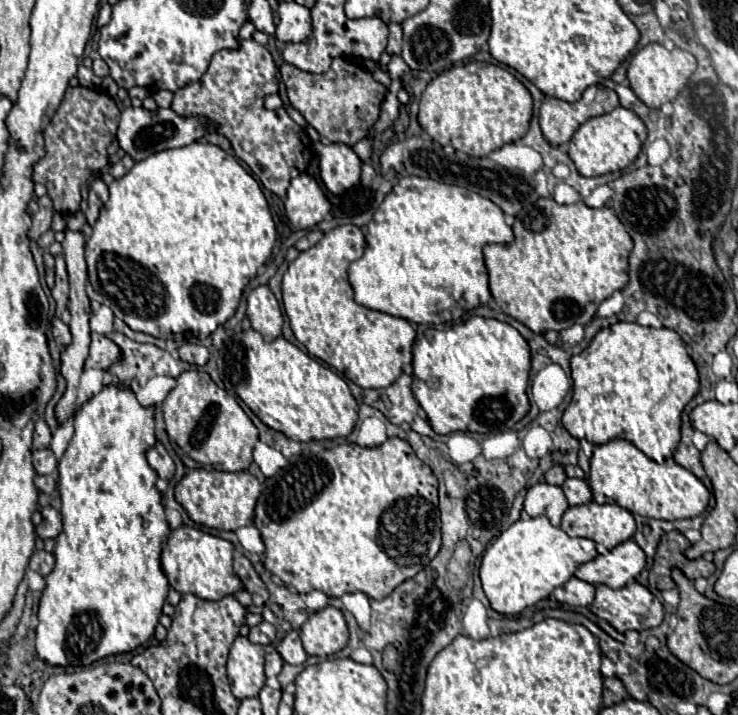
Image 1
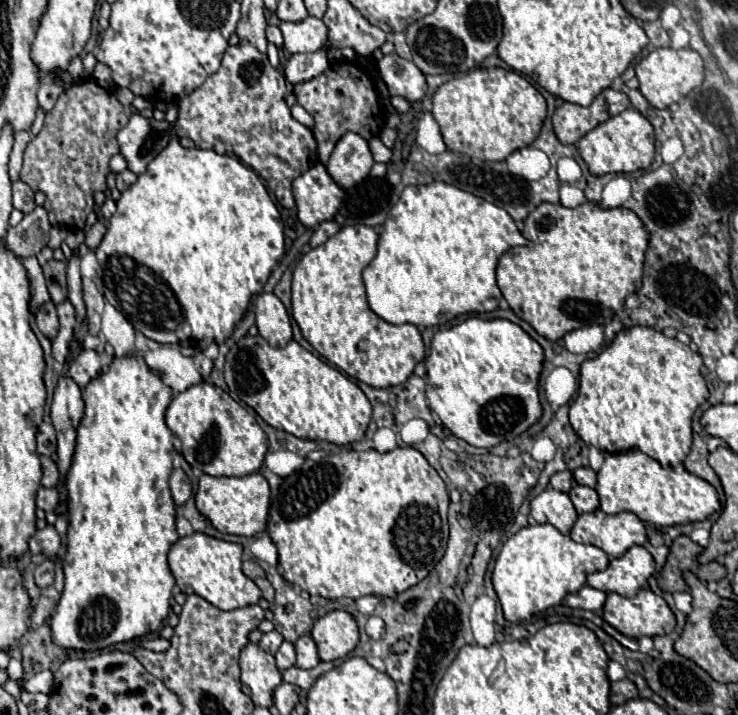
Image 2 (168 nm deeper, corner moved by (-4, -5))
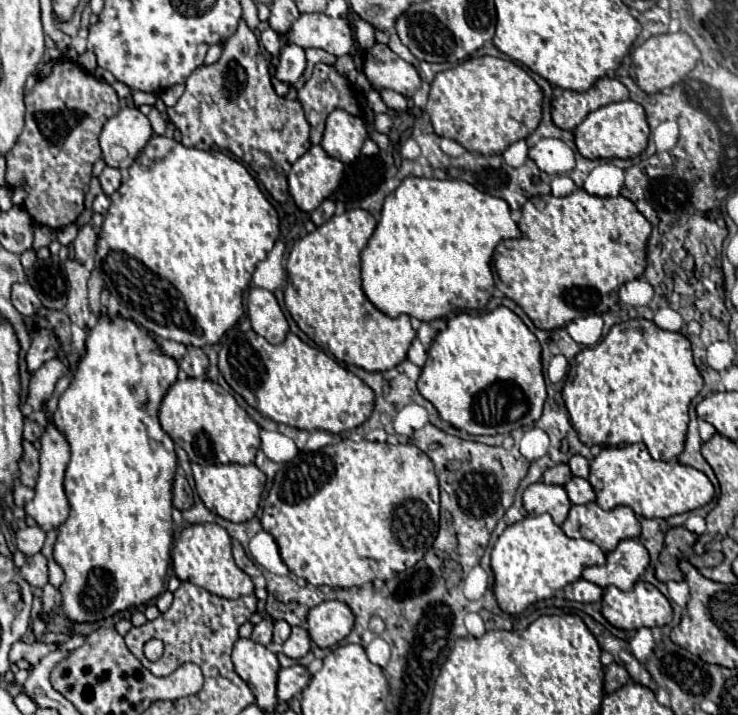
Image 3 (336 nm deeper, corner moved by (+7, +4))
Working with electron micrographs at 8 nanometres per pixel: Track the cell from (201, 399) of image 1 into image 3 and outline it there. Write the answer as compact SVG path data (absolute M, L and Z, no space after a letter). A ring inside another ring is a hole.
M177 380L161 402L159 422L175 446L181 446L195 464L251 464L261 444L261 428L227 390L211 380Z

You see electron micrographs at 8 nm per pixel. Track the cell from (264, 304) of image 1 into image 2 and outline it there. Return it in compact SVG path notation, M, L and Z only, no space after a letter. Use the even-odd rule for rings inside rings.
M260 293L256 299L256 327L272 347L284 347L292 339L290 317L274 293Z

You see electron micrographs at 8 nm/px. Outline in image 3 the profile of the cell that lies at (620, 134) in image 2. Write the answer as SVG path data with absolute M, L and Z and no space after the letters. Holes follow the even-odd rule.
M623 100L623 102L613 102L607 106L597 108L591 112L575 130L575 144L581 156L589 160L597 158L637 158L645 152L647 148L647 138L649 138L649 126L645 120L645 110L641 104L633 100Z

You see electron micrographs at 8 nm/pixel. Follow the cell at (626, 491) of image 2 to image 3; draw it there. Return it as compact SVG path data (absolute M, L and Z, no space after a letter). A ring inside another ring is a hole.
M643 444L603 448L591 462L589 484L597 494L595 502L603 510L623 504L643 518L669 518L675 514L685 514L709 504L715 494L713 484L703 472L679 462L653 460Z

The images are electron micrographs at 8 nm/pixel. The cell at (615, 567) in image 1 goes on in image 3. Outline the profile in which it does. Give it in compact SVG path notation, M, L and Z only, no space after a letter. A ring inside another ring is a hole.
M621 540L613 552L607 554L605 566L589 566L583 570L583 578L605 588L617 586L619 590L631 590L637 578L649 564L647 548L637 540Z

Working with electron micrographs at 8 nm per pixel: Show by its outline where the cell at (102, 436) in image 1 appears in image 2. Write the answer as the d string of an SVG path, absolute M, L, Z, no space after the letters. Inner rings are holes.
M132 355L132 357L114 357L112 363L108 365L106 371L102 371L96 379L92 379L84 393L84 415L80 419L80 427L78 427L78 441L76 441L76 453L74 453L74 461L72 467L68 471L66 477L66 487L68 487L68 551L62 563L64 569L64 577L66 577L66 585L62 591L62 597L58 601L56 613L52 617L52 637L54 643L60 647L70 647L70 649L84 649L84 651L94 651L94 649L102 649L114 643L122 643L140 635L146 635L148 631L154 633L162 627L162 621L168 615L168 607L170 607L170 589L174 587L174 577L170 573L168 567L168 551L170 547L178 541L178 533L176 533L176 505L174 499L170 495L170 487L168 487L168 477L174 469L174 435L172 431L166 427L164 421L164 413L166 407L172 401L172 389L160 379L158 373L154 373L142 355Z

